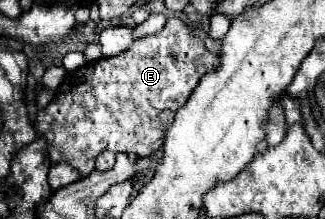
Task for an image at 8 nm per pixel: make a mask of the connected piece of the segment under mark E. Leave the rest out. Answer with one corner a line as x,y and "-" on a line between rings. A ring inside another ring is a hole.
171,17
159,33
135,39
127,51
87,63
83,71
67,73
51,103
37,113
33,123
37,135
47,139
51,165
63,161
77,169
81,177
87,177
95,169
97,155
103,151
131,153
139,157
159,151
163,147
165,133
173,123
175,111
189,99
199,79
211,71
211,67
215,67
215,59
217,55
205,49
203,41
195,35
195,29
189,23

